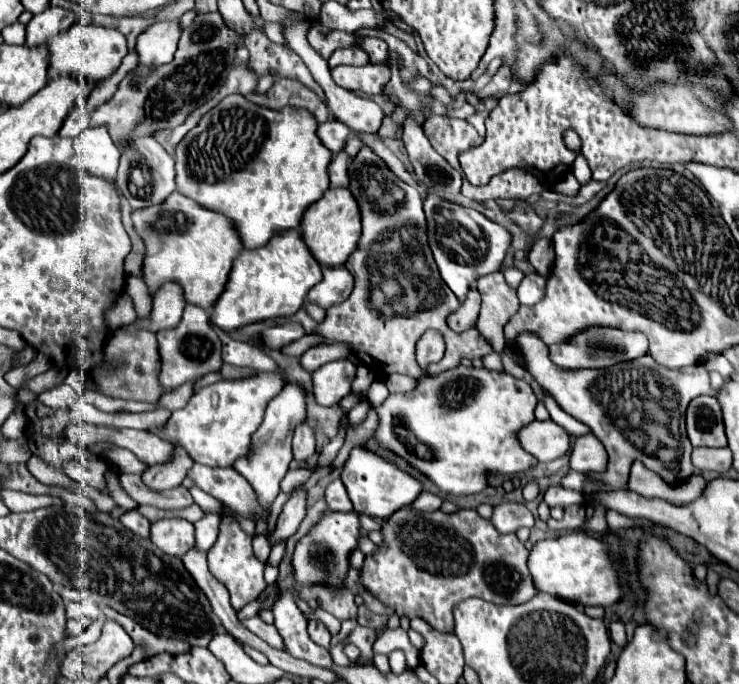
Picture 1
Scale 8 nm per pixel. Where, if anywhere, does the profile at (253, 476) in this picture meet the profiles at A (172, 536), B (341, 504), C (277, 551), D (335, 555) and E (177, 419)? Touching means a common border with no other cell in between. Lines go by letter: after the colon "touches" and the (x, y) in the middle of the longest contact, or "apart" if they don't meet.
A: apart
B: apart
C: apart
D: apart
E: touches (257, 428)

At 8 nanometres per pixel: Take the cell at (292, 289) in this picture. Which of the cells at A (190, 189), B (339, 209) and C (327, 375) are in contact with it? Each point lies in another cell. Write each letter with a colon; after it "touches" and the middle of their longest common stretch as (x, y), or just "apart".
A: touches (271, 237)
B: touches (309, 249)
C: apart

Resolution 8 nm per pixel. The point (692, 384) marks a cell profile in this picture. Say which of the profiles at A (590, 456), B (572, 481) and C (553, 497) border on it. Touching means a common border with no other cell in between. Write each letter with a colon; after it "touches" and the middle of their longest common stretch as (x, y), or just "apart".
A: touches (606, 453)
B: touches (585, 482)
C: touches (583, 496)

